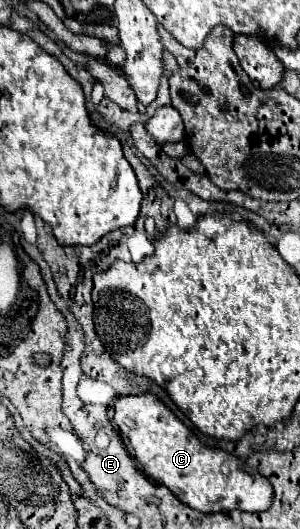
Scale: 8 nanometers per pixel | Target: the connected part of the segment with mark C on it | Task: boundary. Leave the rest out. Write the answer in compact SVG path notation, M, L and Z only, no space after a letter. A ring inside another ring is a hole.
M143 393L143 395L125 395L117 399L117 407L115 407L115 415L113 421L115 425L119 425L121 435L127 435L131 447L133 447L133 455L139 461L139 465L143 465L143 473L147 477L151 477L157 483L167 485L181 503L189 505L191 509L197 509L201 513L229 513L233 509L239 511L265 511L271 505L273 499L273 489L271 483L267 481L267 477L249 471L233 453L227 453L223 449L213 449L205 443L199 443L199 439L173 415L173 411L163 405L163 401L159 401L155 395ZM223 463L229 463L229 471L225 473L221 469Z

